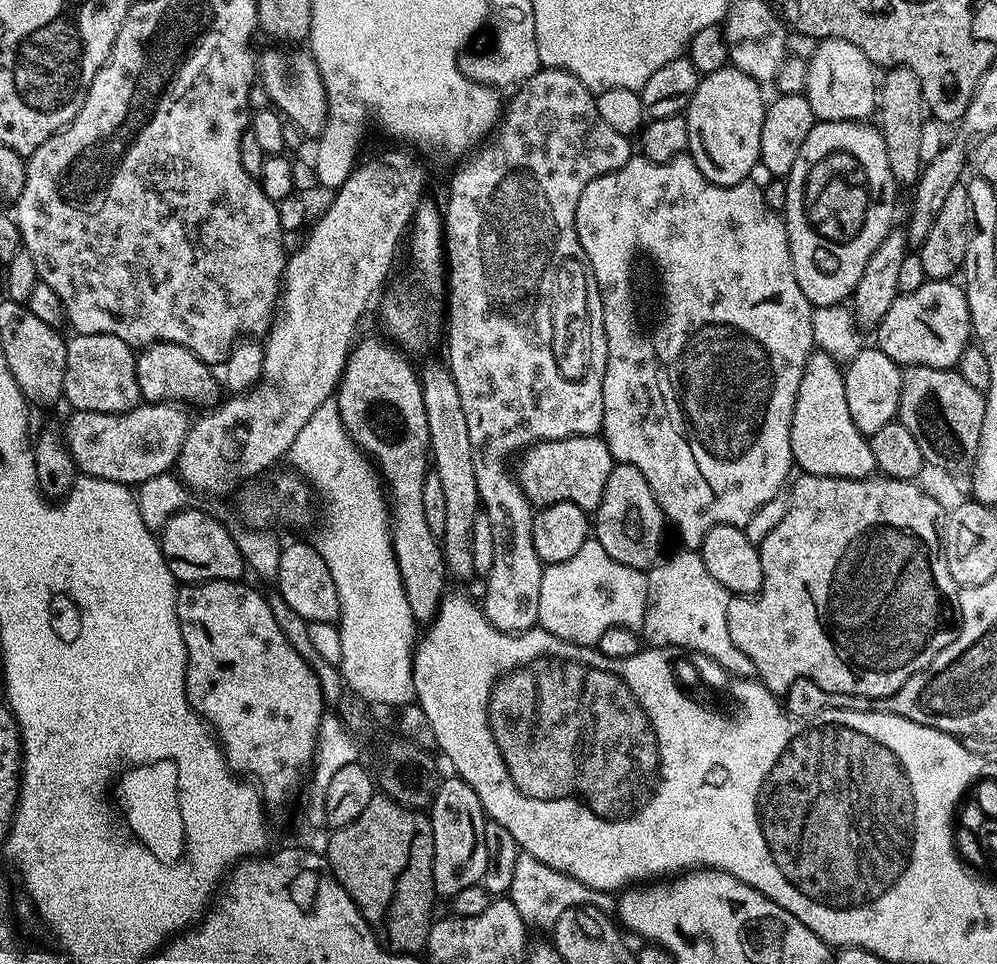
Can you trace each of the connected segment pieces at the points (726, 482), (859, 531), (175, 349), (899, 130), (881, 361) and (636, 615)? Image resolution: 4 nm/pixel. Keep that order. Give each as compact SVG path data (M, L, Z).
M685 154L670 162L650 162L633 158L612 172L602 174L582 190L576 211L578 242L590 258L594 278L598 282L600 297L604 303L604 329L608 361L602 382L604 426L602 438L617 464L638 466L662 506L665 521L676 527L685 549L699 549L700 543L714 526L719 524L747 525L747 520L759 508L764 508L780 491L785 491L794 472L790 450L790 422L794 418L794 402L798 398L798 386L802 382L804 367L814 351L812 343L812 309L798 278L794 278L794 266L790 254L788 228L781 213L766 206L764 189L751 179L734 186L718 186L710 182L698 170L692 157Z
M800 474L791 481L788 496L788 509L784 512L784 517L769 530L764 536L764 541L759 541L758 547L760 557L762 558L762 574L764 581L760 587L760 591L755 596L738 596L733 595L728 602L726 610L726 626L730 626L730 638L734 638L734 646L738 646L738 650L742 650L742 654L746 654L746 658L750 658L750 662L754 662L754 670L758 677L759 683L764 684L771 690L773 694L783 694L787 692L788 687L794 682L798 682L798 678L810 678L810 682L814 682L822 690L833 692L834 694L854 694L855 696L869 696L878 699L879 696L889 696L894 694L906 682L906 678L910 678L914 674L918 674L930 662L934 662L934 658L938 654L942 654L942 650L946 650L946 646L950 646L950 642L954 642L956 632L954 625L960 619L960 588L956 584L954 578L951 577L950 569L944 560L942 551L942 532L938 527L943 525L946 517L946 511L942 506L930 498L930 495L923 492L916 482L911 480L890 480L883 474L873 474L864 477L862 480L854 478L838 478L837 476L809 476Z
M170 342L150 344L136 352L136 381L141 401L150 404L208 404L212 406L221 399L222 384L211 367L199 360L186 346Z
M895 67L883 73L878 84L878 127L886 142L886 158L890 162L890 174L894 174L897 185L915 185L926 163L918 143L926 119L926 105L922 86L909 68Z
M864 346L854 359L847 361L843 374L846 406L850 406L850 418L854 418L854 426L858 426L860 432L871 438L882 426L897 419L904 377L901 365L894 363L880 348Z
M590 538L574 554L574 558L566 558L561 564L549 564L544 569L542 578L542 594L538 598L538 624L562 638L566 642L575 644L587 644L595 646L611 628L631 628L633 630L643 629L644 615L648 605L648 577L641 569L631 568L622 562L614 562L606 550L595 538Z

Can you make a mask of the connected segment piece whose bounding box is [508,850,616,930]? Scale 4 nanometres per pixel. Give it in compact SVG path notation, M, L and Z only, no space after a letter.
M523 850L518 854L518 859L514 864L513 881L508 899L518 910L518 914L522 916L525 924L532 928L535 926L544 928L544 930L550 930L566 910L572 909L576 905L590 904L602 909L604 904L616 904L613 893L598 892L592 887L546 866L545 863L538 862L532 854Z

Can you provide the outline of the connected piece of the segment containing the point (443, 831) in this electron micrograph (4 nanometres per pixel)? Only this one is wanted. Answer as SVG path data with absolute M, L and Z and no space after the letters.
M449 775L449 780L441 779L432 797L430 819L434 830L434 890L437 897L451 898L458 890L474 886L483 881L486 874L486 817L478 794L459 776Z

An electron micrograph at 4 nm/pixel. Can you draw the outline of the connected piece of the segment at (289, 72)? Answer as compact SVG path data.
M276 46L268 47L272 48L266 49L264 53L261 51L258 56L258 83L266 90L271 107L305 137L319 137L328 121L328 99L324 93L322 74L314 62L311 51L301 50L296 46L287 50L281 50Z

